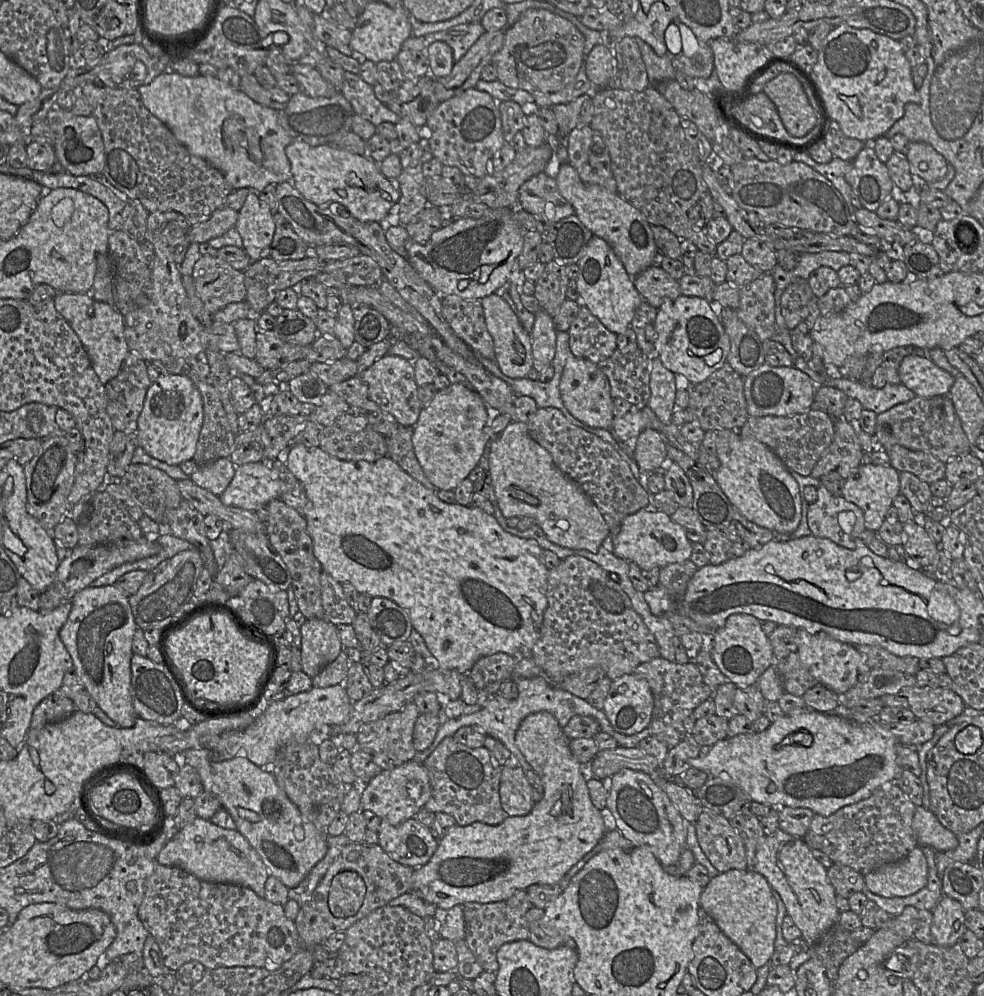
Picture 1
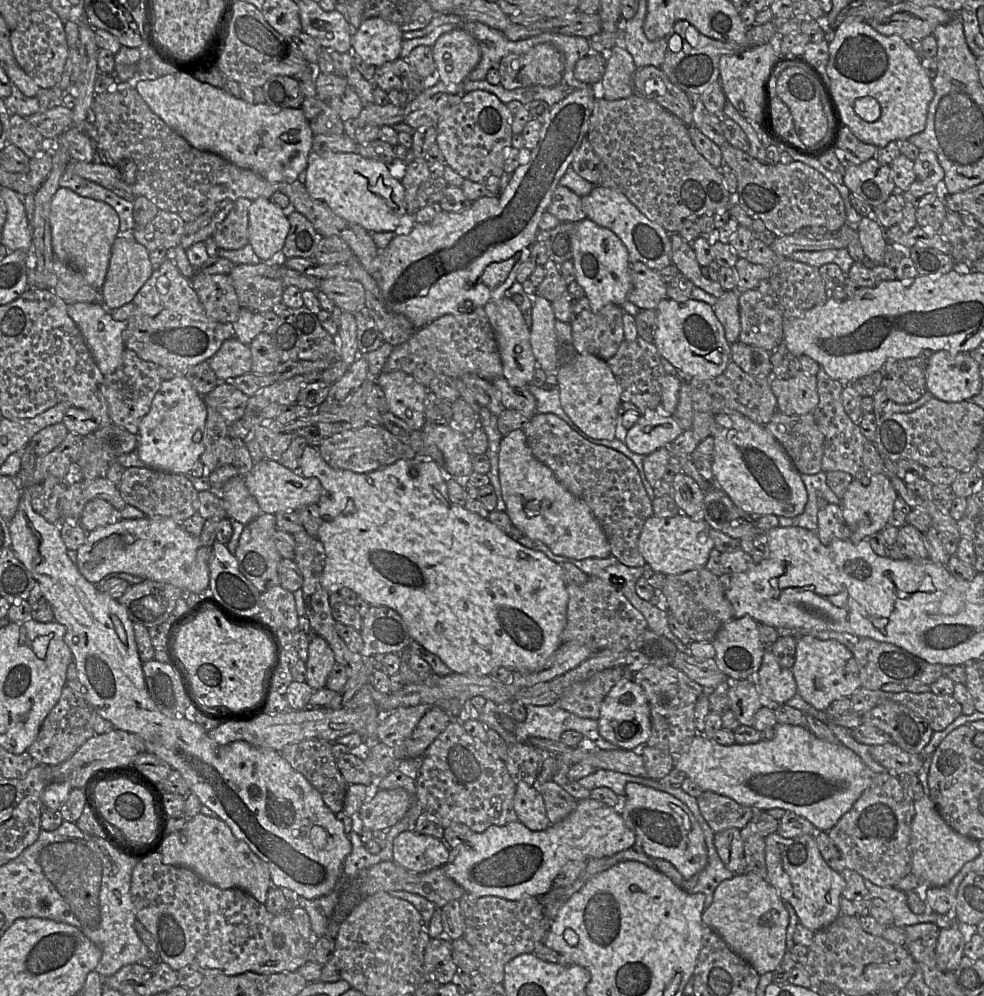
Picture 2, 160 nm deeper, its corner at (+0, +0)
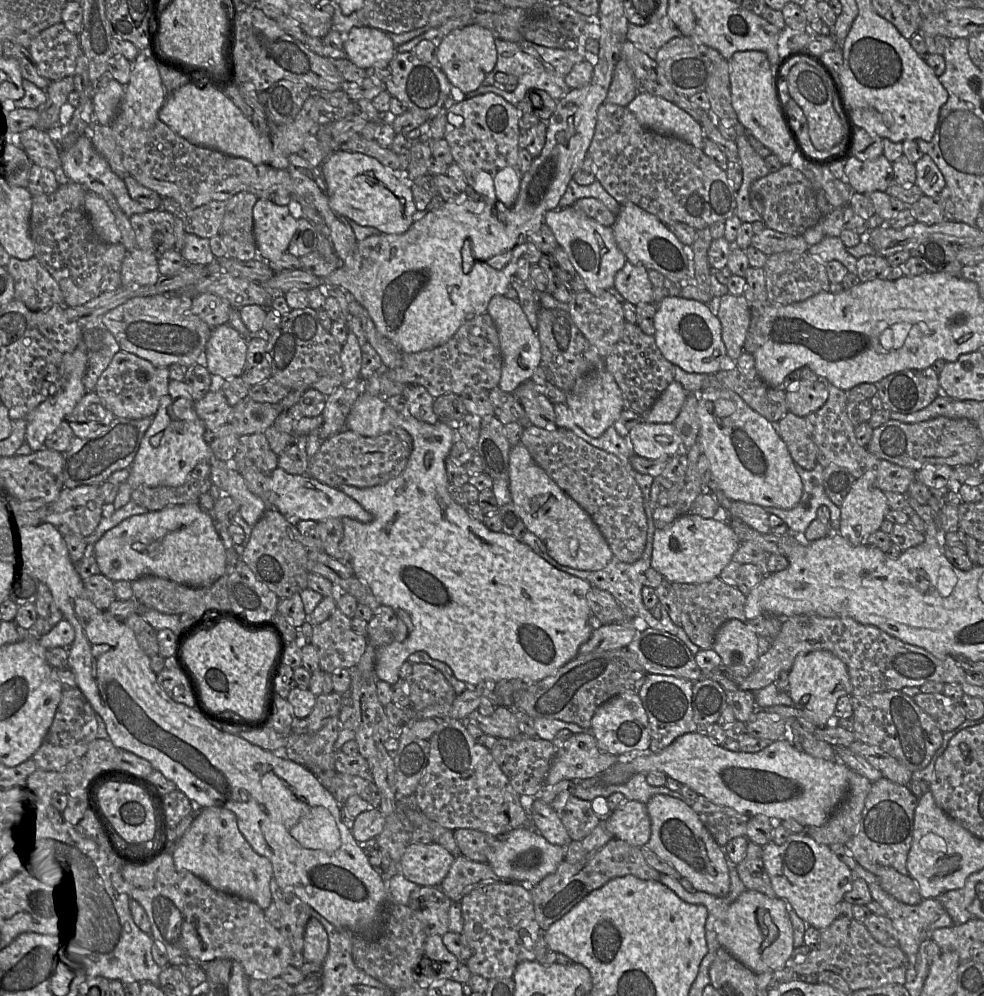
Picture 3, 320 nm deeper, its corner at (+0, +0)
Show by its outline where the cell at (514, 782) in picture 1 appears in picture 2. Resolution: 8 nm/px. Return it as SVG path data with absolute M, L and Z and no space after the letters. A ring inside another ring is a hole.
M523 781L517 782L513 806L518 821L530 830L541 831L551 825L543 797L536 787Z

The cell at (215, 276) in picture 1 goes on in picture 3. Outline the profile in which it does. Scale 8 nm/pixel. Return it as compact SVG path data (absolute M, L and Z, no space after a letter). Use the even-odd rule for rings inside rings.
M211 293L198 294L192 301L193 312L211 328L228 323L232 308L228 300Z

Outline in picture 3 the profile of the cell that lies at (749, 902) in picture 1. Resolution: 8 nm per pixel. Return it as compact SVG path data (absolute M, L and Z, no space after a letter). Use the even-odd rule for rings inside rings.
M745 890L729 906L725 918L714 923L717 939L725 950L756 975L781 970L788 965L794 949L789 909L778 897L769 898L757 891Z

